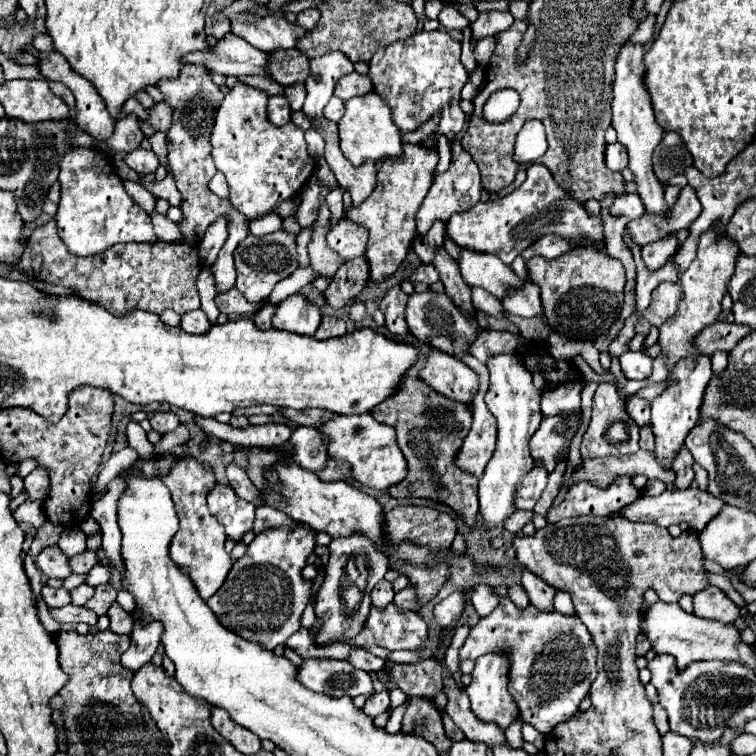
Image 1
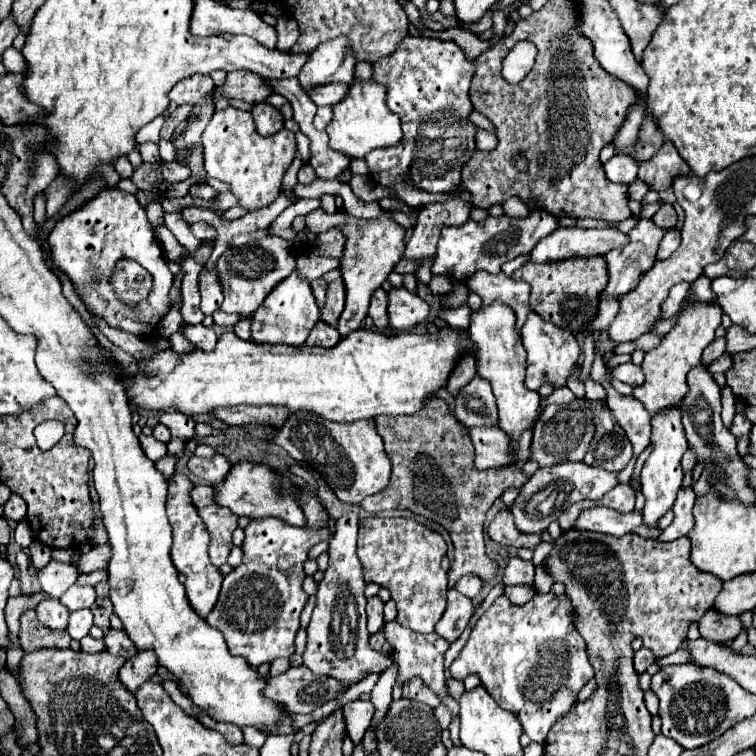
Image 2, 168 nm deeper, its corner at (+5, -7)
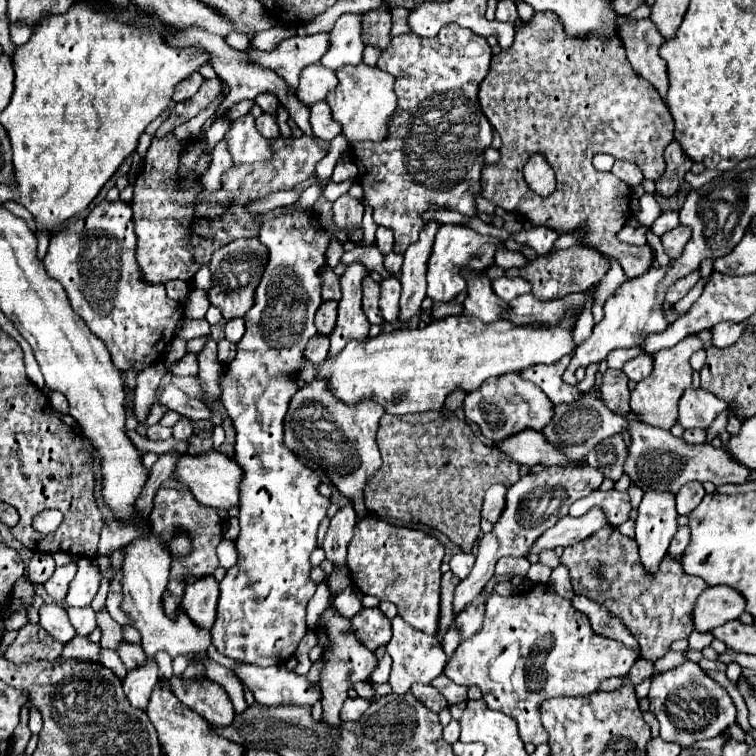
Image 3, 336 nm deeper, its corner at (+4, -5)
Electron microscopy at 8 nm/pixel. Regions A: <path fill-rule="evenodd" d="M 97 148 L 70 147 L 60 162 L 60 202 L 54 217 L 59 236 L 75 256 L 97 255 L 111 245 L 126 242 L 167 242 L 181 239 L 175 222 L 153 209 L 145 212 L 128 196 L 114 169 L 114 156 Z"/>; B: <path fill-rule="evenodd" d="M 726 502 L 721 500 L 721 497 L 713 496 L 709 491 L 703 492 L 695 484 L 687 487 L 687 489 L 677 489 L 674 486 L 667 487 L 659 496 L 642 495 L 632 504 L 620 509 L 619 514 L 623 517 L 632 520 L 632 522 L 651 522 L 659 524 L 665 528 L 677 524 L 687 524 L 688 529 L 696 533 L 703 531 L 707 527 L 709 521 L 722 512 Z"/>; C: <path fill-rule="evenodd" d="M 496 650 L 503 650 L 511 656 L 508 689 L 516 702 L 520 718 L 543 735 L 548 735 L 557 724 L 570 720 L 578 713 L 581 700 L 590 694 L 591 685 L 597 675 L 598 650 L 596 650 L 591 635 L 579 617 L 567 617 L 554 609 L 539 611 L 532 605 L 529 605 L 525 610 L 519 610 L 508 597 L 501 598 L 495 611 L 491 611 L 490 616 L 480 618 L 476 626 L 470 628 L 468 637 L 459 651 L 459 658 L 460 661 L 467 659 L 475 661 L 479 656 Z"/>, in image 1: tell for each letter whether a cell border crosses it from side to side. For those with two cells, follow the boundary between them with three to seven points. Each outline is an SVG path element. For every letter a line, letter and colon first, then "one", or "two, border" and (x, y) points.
A: two, border (149, 212), (153, 231), (158, 239)
B: one
C: one

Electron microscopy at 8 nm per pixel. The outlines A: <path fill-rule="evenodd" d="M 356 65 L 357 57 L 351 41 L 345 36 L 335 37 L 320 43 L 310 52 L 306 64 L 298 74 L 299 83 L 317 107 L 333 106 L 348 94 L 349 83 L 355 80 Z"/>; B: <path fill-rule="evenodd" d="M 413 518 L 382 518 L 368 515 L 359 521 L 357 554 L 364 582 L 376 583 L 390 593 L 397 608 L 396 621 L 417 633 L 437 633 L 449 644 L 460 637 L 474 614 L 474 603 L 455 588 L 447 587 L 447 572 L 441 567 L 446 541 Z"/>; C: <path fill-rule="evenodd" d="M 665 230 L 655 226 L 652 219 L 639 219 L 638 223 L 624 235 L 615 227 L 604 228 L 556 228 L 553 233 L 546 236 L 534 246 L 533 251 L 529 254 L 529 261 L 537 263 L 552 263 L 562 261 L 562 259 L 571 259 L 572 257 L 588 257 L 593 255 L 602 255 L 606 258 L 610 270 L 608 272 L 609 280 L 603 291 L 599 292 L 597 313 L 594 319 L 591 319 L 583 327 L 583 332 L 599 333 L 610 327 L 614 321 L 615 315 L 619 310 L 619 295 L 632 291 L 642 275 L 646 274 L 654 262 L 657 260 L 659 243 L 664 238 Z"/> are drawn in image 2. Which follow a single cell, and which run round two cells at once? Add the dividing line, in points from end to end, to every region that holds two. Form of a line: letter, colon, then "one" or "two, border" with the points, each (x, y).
A: two, border (348, 84), (339, 81), (325, 82), (314, 86), (307, 92)
B: two, border (449, 588), (446, 592), (446, 605), (434, 628), (435, 631)
C: two, border (627, 234), (629, 238), (627, 243), (613, 248), (602, 255)

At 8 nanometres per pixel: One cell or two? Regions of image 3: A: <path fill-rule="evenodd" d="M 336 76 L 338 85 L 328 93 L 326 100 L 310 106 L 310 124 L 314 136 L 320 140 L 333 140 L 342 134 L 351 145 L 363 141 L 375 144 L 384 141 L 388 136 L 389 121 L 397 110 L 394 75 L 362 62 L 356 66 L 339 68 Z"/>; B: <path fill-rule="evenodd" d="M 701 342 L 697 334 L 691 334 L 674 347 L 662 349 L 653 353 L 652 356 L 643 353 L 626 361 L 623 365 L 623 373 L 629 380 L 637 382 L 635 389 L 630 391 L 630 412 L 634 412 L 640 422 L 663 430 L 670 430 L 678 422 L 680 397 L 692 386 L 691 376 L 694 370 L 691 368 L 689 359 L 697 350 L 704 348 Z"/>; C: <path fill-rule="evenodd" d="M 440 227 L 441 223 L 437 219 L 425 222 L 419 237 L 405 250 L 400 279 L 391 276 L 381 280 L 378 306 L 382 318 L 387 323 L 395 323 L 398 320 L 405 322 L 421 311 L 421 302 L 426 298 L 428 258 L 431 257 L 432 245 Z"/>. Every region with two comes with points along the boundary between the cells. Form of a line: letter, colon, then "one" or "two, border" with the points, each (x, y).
A: two, border (326, 99), (331, 118), (340, 127), (341, 133)
B: two, border (652, 356), (652, 371), (637, 382)
C: two, border (400, 279), (399, 299), (399, 319)

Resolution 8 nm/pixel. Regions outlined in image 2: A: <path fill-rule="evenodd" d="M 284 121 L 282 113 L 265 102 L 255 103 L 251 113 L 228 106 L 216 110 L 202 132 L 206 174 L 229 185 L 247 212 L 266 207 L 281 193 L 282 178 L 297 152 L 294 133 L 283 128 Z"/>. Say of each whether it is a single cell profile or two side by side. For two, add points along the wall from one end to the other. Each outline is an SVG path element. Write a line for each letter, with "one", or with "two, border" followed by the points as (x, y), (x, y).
A: two, border (251, 113), (254, 126), (262, 135), (272, 134), (283, 128)

